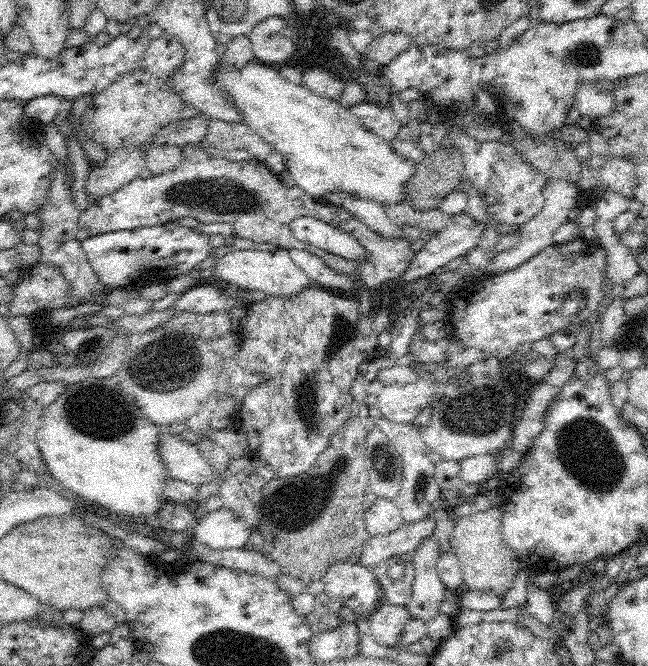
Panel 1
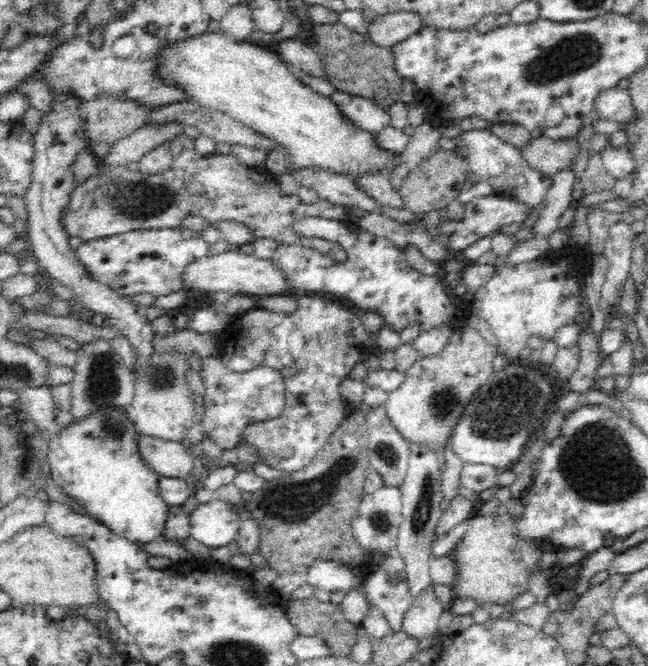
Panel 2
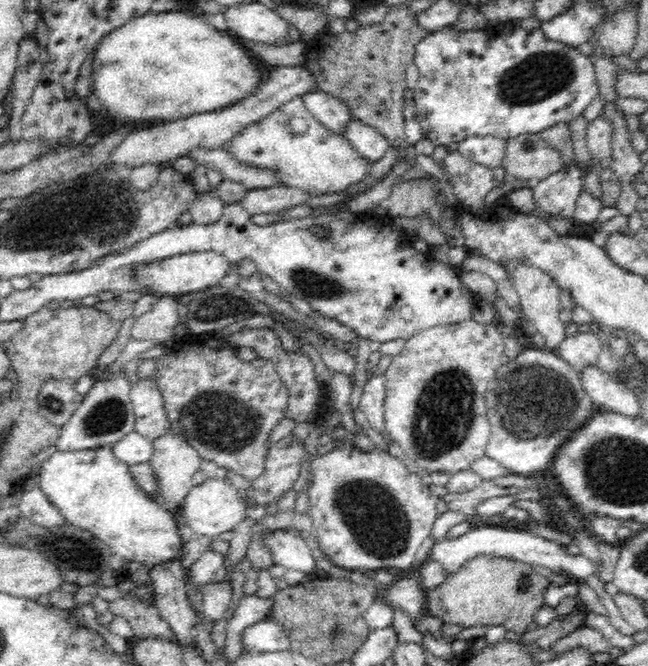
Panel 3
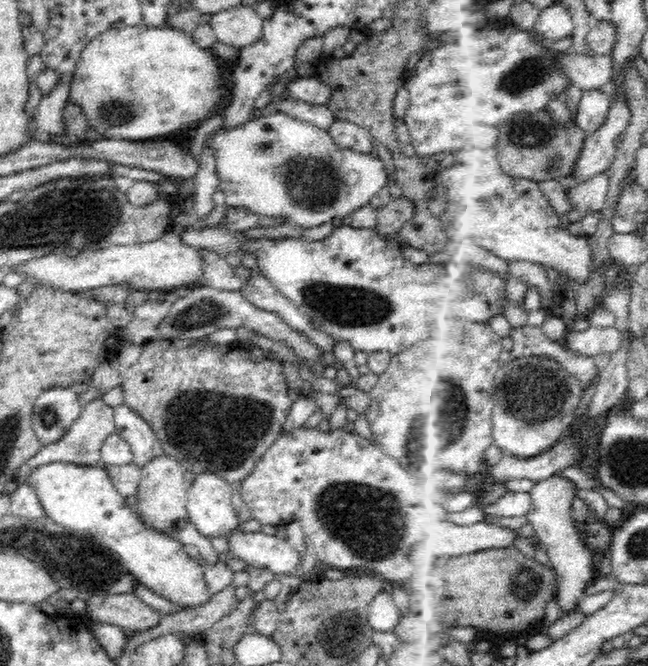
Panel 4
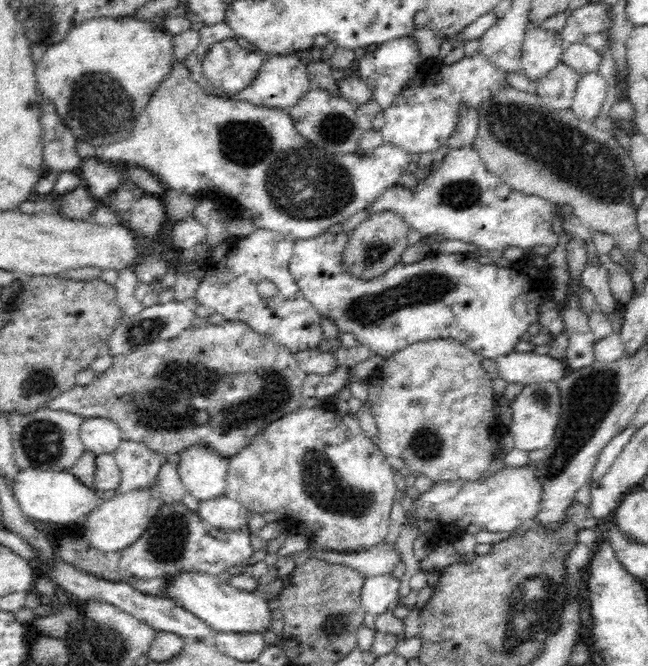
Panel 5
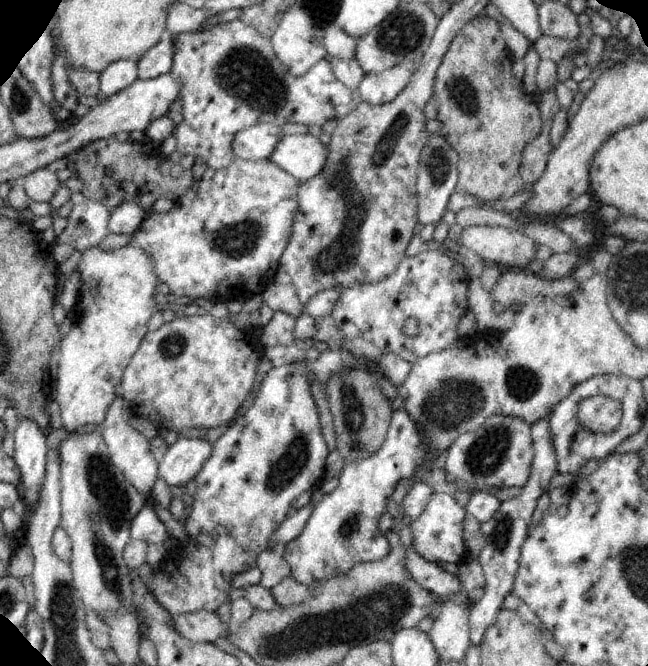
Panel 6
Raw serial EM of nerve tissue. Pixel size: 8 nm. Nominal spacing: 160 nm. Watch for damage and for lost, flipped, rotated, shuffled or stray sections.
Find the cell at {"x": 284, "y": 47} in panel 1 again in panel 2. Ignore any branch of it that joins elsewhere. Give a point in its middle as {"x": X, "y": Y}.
{"x": 269, "y": 12}

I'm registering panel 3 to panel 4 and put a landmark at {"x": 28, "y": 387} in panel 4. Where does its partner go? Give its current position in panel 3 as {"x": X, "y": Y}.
{"x": 36, "y": 387}

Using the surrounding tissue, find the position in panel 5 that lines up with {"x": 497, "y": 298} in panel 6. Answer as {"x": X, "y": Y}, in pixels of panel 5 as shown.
{"x": 192, "y": 216}

